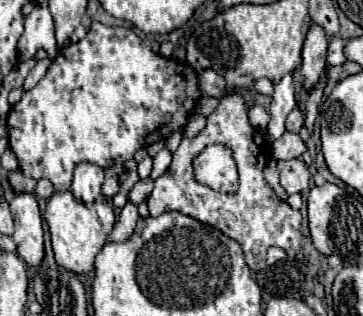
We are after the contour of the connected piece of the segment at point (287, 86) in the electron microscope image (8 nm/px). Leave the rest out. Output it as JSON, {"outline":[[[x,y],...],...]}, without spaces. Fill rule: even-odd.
{"outline":[[[287,74],[279,84],[275,84],[275,92],[271,96],[271,122],[267,126],[267,134],[271,140],[279,140],[285,132],[285,118],[287,114],[297,106],[295,94],[293,94],[293,84],[291,84],[291,74]]]}

